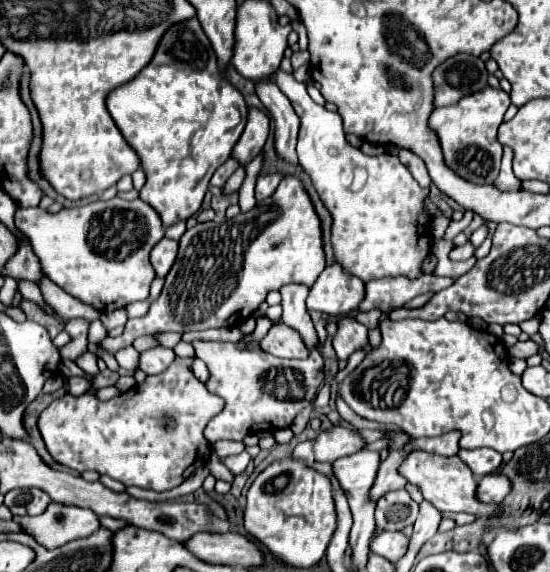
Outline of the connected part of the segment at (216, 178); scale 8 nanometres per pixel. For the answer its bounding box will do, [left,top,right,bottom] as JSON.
[210,158,238,186]

